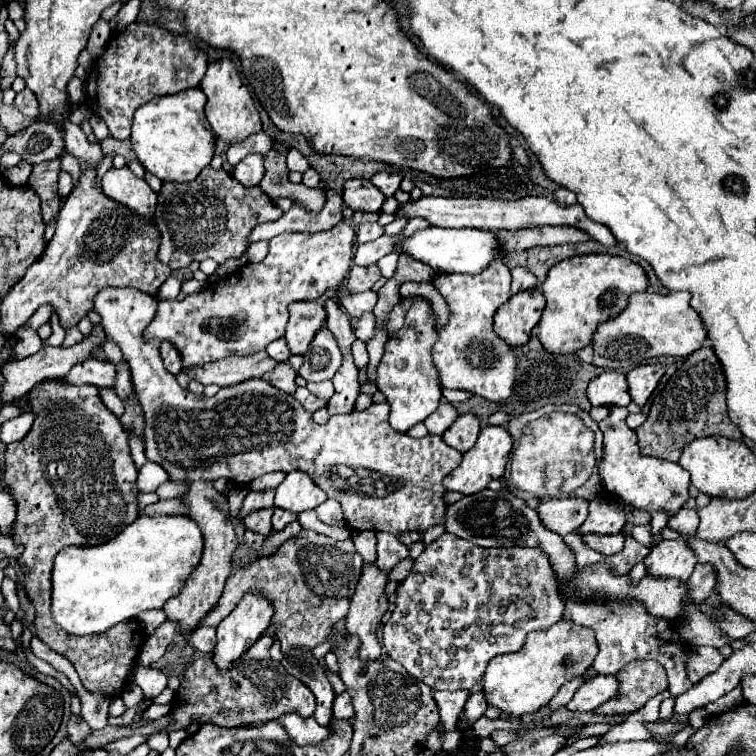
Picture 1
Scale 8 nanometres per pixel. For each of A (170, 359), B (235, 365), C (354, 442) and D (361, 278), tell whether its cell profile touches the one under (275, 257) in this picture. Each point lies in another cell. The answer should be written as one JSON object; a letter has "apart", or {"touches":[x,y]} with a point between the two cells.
{"A":{"touches":[177,350]},"B":{"touches":[223,357]},"C":{"touches":[148,324]},"D":{"touches":[347,275]}}

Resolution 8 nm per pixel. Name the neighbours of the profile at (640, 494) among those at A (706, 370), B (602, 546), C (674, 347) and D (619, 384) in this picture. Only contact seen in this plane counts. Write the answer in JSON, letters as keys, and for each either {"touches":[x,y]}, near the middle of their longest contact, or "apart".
{"A":{"touches":[650,455]},"B":"apart","C":"apart","D":{"touches":[619,406]}}

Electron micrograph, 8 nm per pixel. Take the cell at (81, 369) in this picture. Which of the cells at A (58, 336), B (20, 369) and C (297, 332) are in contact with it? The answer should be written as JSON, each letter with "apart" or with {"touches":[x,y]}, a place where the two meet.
{"A":"apart","B":{"touches":[76,364]},"C":"apart"}

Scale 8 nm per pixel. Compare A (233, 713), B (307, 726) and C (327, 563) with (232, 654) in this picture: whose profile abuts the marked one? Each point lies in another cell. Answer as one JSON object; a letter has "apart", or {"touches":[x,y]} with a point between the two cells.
{"A":{"touches":[236,660]},"B":"apart","C":{"touches":[243,597]}}

